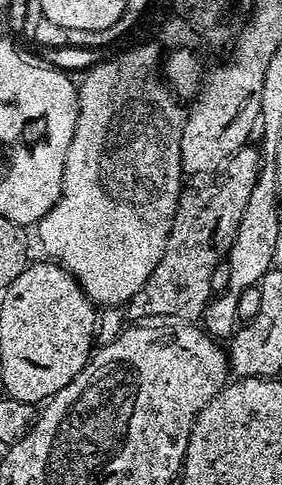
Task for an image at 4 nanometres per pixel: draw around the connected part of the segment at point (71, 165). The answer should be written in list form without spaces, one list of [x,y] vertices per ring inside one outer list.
[[[137,46],[110,62],[101,62],[85,79],[80,79],[77,92],[77,123],[75,124],[75,136],[71,136],[71,148],[67,148],[67,160],[63,164],[63,184],[59,200],[36,223],[37,242],[46,259],[52,260],[65,269],[69,275],[81,283],[81,291],[101,308],[121,308],[129,303],[147,284],[147,276],[155,272],[155,264],[159,264],[159,256],[163,256],[163,248],[167,244],[167,236],[171,232],[173,217],[177,211],[177,202],[181,199],[183,189],[183,171],[181,169],[181,133],[187,117],[182,103],[178,101],[172,90],[160,77],[153,78],[153,73],[159,70],[159,58],[157,62],[157,50],[153,46]]]

